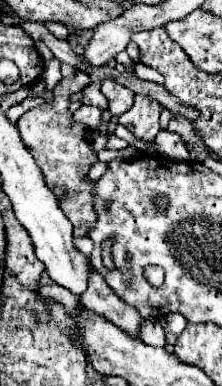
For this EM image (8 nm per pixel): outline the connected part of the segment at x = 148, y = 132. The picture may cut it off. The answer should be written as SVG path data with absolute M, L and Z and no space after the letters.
M134 95L134 105L120 115L122 125L132 123L134 125L134 137L140 141L152 141L160 133L160 111L162 107L158 105L156 99L148 95Z

